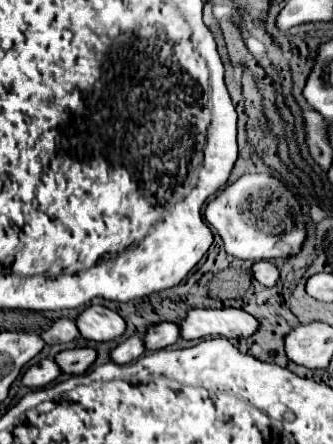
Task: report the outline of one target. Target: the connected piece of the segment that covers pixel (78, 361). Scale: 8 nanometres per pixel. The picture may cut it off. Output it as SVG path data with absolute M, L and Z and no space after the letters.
M73 348L73 350L63 350L55 356L55 362L59 364L63 374L83 374L95 360L95 350L93 348Z

